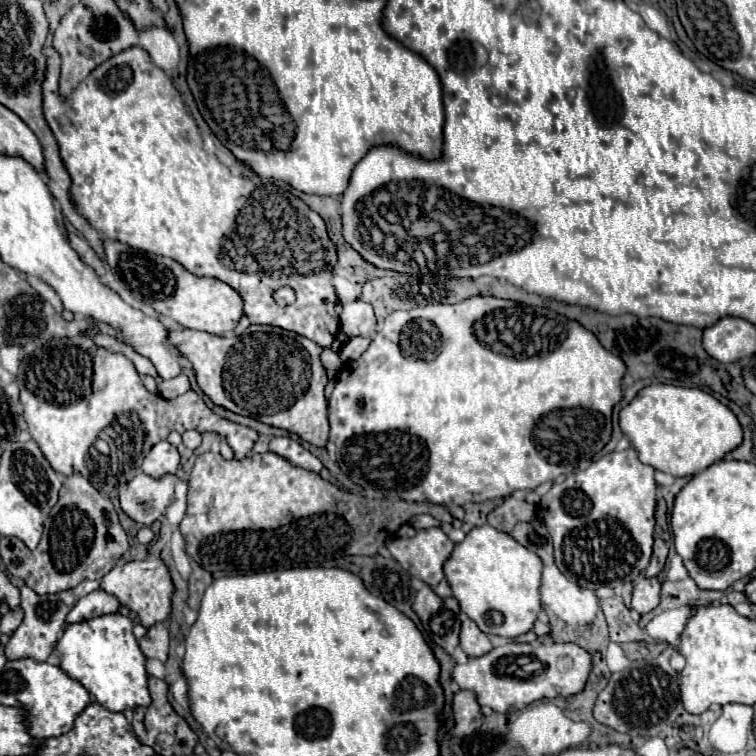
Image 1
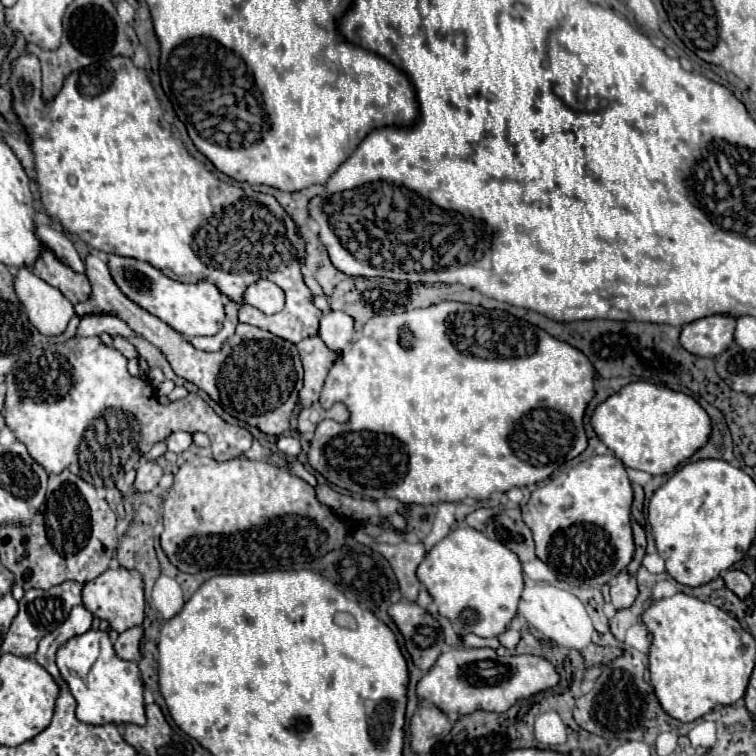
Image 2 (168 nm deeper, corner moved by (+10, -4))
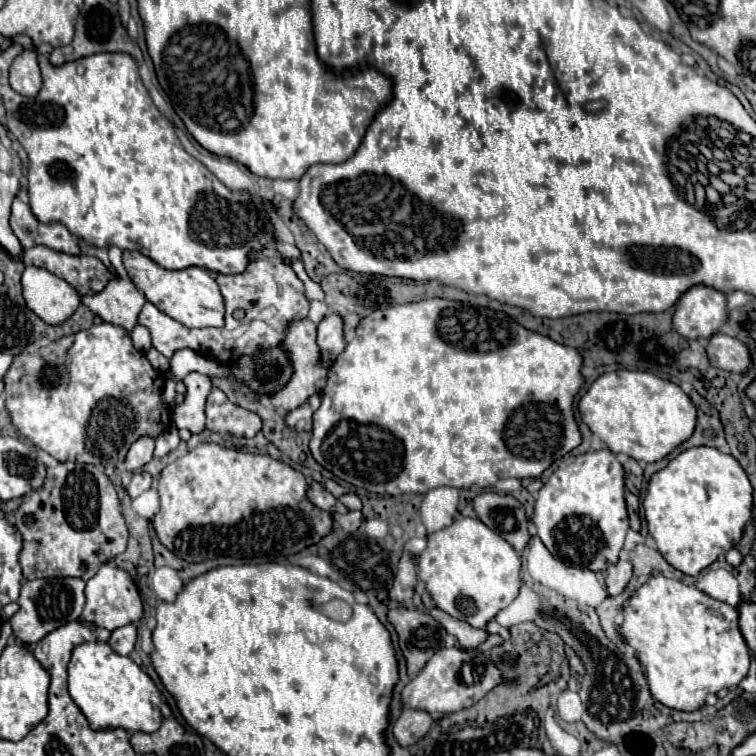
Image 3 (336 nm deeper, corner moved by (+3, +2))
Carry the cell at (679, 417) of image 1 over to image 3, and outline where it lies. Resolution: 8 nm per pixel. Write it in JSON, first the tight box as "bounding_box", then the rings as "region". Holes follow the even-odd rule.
{"bounding_box":[578,370,698,462],"region":[[[616,370],[616,372],[602,374],[584,394],[578,408],[580,408],[582,422],[588,424],[592,434],[600,436],[602,442],[614,454],[622,452],[638,462],[658,462],[666,458],[670,452],[674,452],[680,444],[684,444],[694,434],[696,418],[698,418],[694,402],[678,384],[640,370]]]}

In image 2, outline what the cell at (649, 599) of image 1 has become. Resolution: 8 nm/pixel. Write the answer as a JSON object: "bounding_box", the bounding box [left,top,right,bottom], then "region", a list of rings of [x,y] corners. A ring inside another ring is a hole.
{"bounding_box":[611,570,637,608],"region":[[[627,570],[619,572],[615,584],[611,584],[611,604],[615,608],[629,608],[637,596],[637,580]]]}

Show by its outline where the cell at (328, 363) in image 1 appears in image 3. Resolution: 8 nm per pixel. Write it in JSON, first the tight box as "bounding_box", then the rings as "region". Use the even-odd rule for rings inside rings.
{"bounding_box":[270,318,334,410],"region":[[[302,318],[302,320],[294,320],[288,330],[286,330],[286,338],[282,342],[284,350],[288,350],[290,358],[292,358],[292,364],[294,364],[294,376],[292,380],[288,382],[288,386],[284,390],[280,390],[280,394],[276,394],[276,398],[270,398],[270,402],[274,406],[284,406],[288,410],[296,410],[298,406],[302,406],[310,396],[314,394],[320,394],[326,386],[326,380],[328,380],[328,370],[332,366],[334,360],[330,360],[330,364],[322,364],[322,352],[320,352],[320,346],[316,342],[316,324],[308,318]]]}

